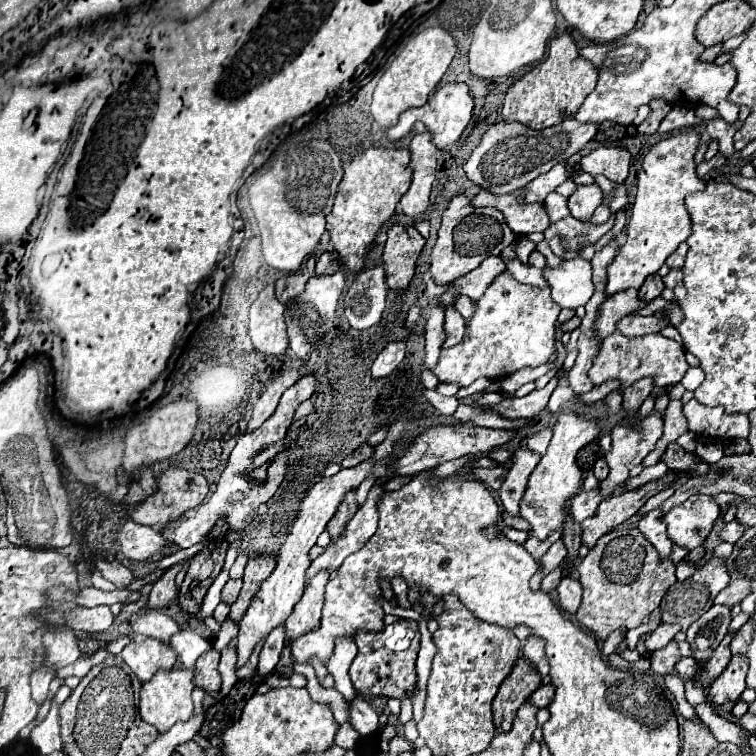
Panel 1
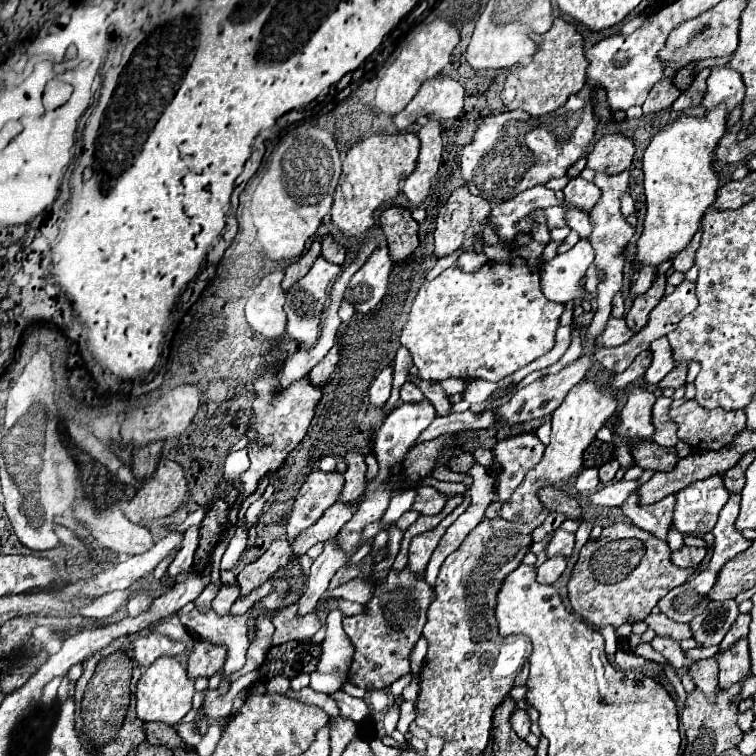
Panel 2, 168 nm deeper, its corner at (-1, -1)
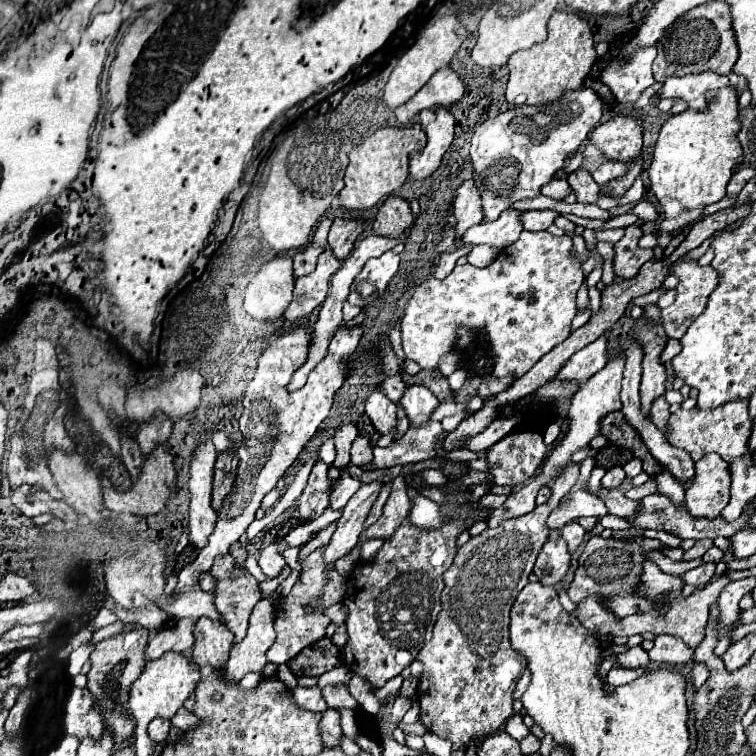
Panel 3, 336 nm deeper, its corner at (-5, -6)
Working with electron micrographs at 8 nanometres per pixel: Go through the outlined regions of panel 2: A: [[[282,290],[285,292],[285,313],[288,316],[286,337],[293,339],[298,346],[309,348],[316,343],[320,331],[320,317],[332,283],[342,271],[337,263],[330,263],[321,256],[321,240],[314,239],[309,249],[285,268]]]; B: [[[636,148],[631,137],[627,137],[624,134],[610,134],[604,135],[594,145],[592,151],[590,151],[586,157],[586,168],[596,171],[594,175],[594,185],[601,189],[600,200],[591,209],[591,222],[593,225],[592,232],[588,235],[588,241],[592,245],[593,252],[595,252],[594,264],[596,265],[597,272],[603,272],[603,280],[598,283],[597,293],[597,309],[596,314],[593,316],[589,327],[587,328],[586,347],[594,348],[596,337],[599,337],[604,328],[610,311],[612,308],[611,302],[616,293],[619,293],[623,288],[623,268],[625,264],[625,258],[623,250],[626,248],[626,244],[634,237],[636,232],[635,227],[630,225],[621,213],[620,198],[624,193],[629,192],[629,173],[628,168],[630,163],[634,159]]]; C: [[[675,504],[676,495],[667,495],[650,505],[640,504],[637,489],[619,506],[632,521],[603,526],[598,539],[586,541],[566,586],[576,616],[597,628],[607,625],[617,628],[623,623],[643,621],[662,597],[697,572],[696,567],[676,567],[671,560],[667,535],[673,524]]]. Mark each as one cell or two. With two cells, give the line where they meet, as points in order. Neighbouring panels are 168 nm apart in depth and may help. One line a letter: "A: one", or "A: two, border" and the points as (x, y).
A: two, border (320, 256), (303, 275), (285, 292)
B: two, border (627, 169), (612, 174), (596, 172)
C: two, border (630, 522), (660, 539), (666, 540)

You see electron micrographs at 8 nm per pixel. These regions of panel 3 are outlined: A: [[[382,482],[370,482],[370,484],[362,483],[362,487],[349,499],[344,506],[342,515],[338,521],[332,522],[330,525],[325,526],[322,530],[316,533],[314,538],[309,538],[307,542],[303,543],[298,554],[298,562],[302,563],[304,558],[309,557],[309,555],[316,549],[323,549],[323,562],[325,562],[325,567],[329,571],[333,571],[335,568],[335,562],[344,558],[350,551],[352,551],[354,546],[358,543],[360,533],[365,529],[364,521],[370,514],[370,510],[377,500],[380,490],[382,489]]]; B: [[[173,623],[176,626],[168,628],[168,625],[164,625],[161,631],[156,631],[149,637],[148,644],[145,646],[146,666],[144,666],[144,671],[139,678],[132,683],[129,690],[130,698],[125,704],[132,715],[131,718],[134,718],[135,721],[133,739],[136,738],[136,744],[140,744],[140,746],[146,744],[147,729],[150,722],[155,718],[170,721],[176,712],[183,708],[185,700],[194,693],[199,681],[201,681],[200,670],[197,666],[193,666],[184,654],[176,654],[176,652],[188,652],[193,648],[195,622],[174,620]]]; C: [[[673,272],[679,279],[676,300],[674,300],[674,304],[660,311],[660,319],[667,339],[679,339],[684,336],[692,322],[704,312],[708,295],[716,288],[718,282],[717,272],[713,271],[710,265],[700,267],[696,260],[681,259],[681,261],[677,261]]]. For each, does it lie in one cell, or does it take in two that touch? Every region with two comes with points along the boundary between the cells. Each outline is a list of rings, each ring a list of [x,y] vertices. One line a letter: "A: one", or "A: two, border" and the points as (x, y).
A: two, border (337, 521), (328, 543), (322, 548)
B: two, border (175, 652), (168, 650), (159, 657), (147, 661)
C: one

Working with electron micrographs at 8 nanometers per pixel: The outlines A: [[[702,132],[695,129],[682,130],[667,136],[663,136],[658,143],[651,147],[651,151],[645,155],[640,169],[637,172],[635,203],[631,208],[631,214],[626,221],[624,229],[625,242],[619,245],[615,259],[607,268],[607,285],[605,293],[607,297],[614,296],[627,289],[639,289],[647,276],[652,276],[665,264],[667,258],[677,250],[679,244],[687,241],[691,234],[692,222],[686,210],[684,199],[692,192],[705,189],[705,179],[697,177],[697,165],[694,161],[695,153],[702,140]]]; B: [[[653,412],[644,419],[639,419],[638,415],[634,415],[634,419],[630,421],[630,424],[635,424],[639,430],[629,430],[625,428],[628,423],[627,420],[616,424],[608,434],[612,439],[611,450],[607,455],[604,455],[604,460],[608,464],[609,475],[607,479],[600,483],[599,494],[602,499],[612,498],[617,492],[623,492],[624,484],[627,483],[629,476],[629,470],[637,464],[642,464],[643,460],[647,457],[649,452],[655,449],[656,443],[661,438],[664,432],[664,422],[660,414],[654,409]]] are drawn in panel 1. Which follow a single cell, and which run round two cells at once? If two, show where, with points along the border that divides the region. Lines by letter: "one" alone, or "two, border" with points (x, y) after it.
A: one
B: one

